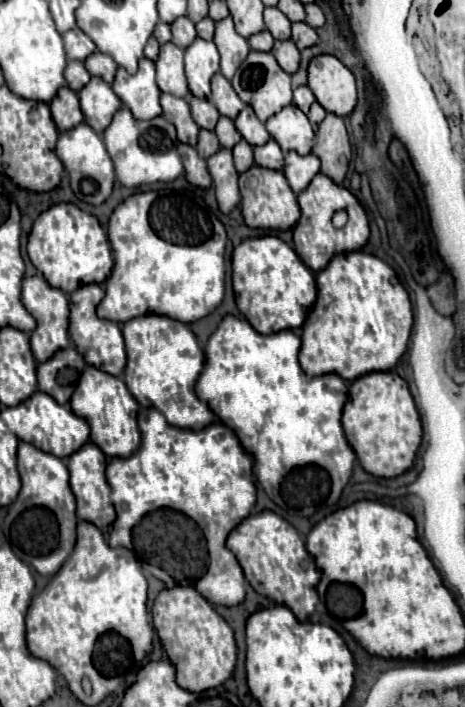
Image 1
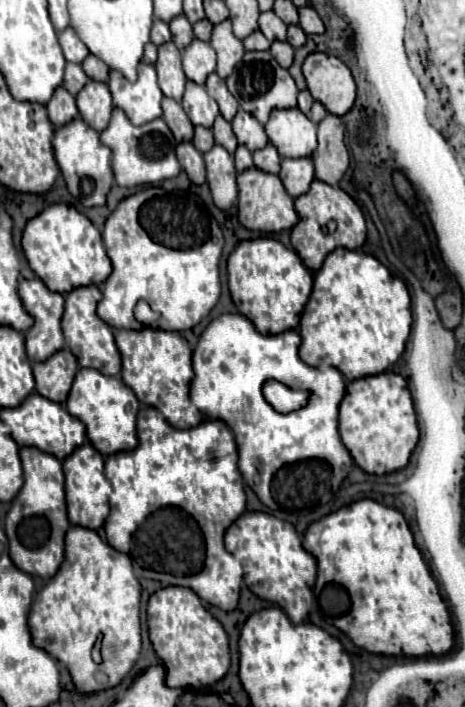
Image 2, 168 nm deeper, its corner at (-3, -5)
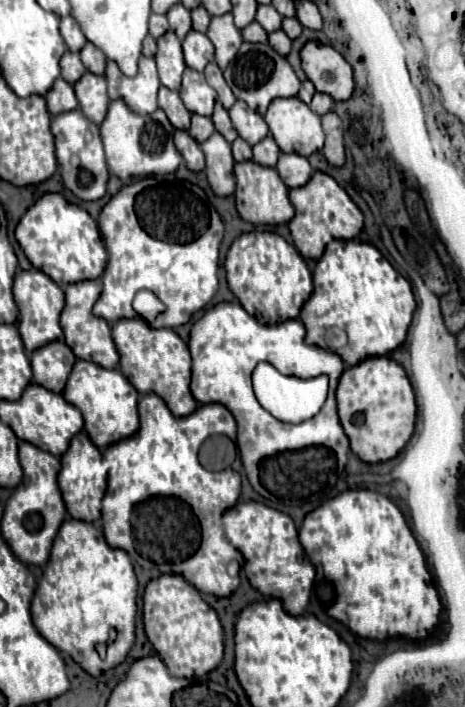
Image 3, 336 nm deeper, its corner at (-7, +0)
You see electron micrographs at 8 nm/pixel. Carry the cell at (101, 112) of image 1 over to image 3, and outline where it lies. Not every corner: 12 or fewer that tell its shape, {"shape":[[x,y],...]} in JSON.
{"shape":[[85,73],[73,85],[79,109],[105,119],[109,97],[101,75]]}

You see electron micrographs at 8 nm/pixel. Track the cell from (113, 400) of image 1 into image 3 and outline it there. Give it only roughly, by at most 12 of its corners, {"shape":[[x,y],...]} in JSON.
{"shape":[[75,361],[63,397],[99,449],[137,431],[119,369]]}

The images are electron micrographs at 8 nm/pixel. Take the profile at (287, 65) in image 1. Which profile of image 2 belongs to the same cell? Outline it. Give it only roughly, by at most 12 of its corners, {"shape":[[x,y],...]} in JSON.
{"shape":[[273,42],[271,54],[285,68],[293,64],[293,46]]}

